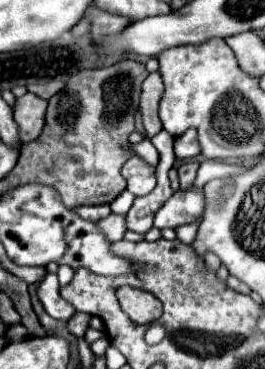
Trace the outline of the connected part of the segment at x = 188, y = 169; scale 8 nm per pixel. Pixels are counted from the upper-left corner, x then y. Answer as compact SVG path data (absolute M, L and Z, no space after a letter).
M187 161L187 163L181 163L181 165L177 167L181 189L189 189L189 187L193 185L195 175L197 175L197 169L199 169L199 161Z

